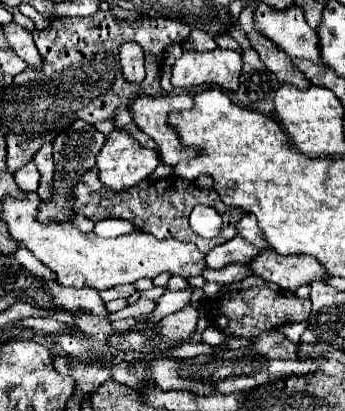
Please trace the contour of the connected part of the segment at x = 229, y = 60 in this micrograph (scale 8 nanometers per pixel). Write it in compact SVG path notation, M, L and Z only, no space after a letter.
M216 48L212 52L184 52L172 66L174 88L218 86L236 92L240 84L242 56L234 50Z

